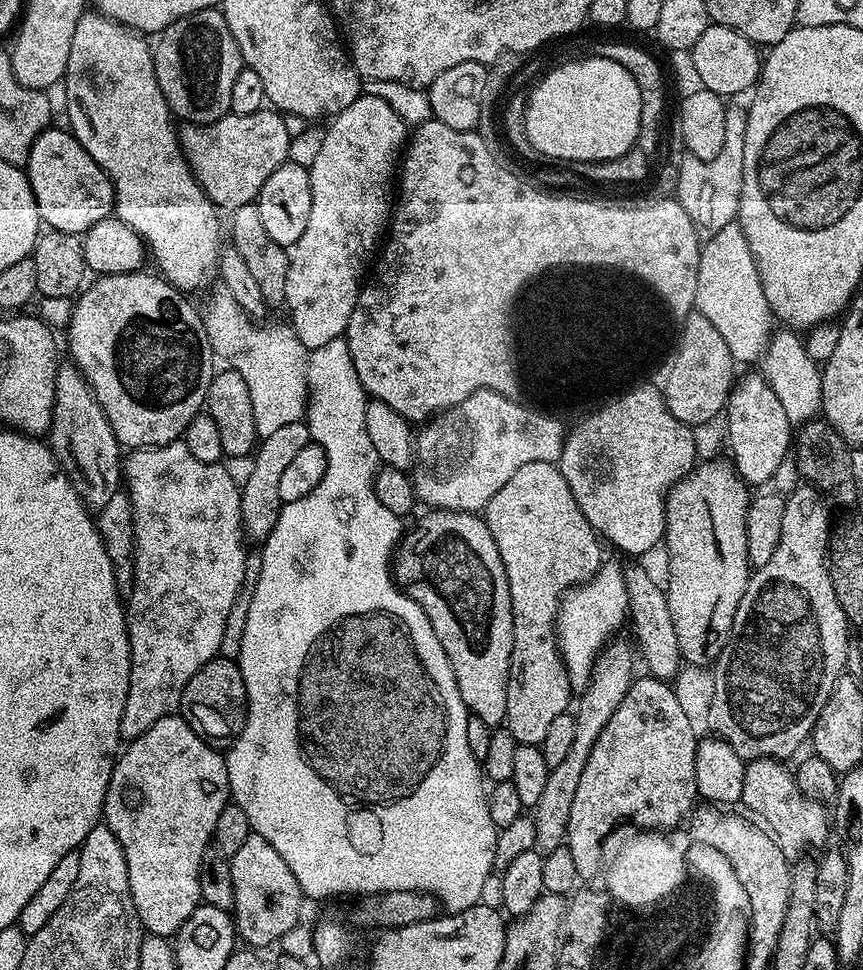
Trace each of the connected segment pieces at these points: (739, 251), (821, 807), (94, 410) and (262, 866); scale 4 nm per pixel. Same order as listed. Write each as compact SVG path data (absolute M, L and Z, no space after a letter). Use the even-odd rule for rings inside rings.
M739 223L728 224L718 234L703 241L695 307L710 318L718 334L726 338L726 346L730 346L730 354L737 365L752 364L767 350L768 335L774 325L772 307L766 302L754 254Z
M770 758L747 761L740 804L748 807L747 811L776 837L776 844L789 858L800 858L811 853L808 852L811 848L820 848L827 842L828 832L830 836L830 812L823 803L812 801L802 794L795 775L784 767L781 761Z
M71 362L61 363L56 369L52 425L46 433L47 443L89 509L106 506L122 484L122 445L114 434L98 398L88 380Z
M255 834L246 838L238 854L230 857L230 878L234 878L234 923L237 937L254 950L263 950L276 944L287 932L296 928L300 911L304 908L306 897L294 878L292 865L282 859L282 854L266 842L266 838Z

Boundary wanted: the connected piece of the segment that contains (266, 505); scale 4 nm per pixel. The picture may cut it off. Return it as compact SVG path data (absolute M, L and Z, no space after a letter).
M296 421L288 426L280 427L270 437L259 441L254 455L251 457L252 469L248 472L248 477L242 480L240 489L240 513L244 519L244 535L249 541L257 540L263 542L274 530L276 519L281 510L280 495L278 485L282 479L282 474L286 471L286 465L292 461L302 450L302 446L310 443L307 423Z

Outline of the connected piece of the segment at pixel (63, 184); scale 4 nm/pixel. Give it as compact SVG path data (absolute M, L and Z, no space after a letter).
M49 126L34 138L26 171L41 221L53 232L82 234L90 230L94 222L102 222L102 218L113 215L116 191L102 166L86 154L71 131L61 128Z

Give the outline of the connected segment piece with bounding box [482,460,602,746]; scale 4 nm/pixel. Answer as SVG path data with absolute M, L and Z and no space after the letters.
M541 460L526 462L526 466L520 467L514 478L510 478L510 482L506 482L506 486L502 486L502 490L498 490L494 498L490 498L483 510L482 519L488 523L494 546L498 546L512 603L514 630L504 724L508 732L514 734L517 744L540 746L554 718L567 713L574 700L574 689L564 660L560 657L560 648L556 644L556 615L560 609L560 601L565 592L578 584L585 584L598 571L602 563L602 540L596 529L590 526L586 514L582 514L574 494L570 494L570 486L566 486L566 478L562 478L559 467Z

